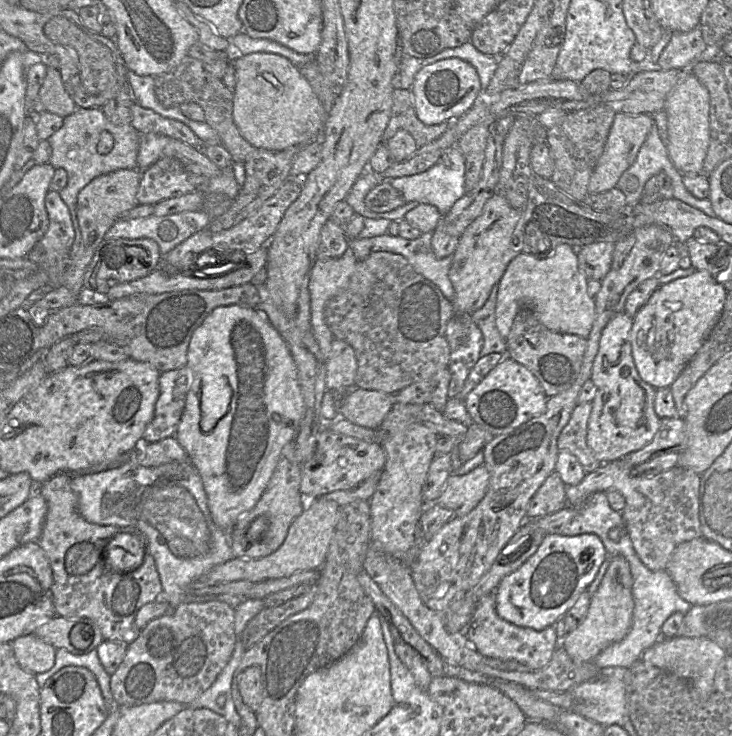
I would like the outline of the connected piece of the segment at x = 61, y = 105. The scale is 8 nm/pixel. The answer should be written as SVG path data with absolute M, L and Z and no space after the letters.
M48 67L48 72L39 91L39 101L45 111L63 118L73 114L77 106L66 90L60 70Z

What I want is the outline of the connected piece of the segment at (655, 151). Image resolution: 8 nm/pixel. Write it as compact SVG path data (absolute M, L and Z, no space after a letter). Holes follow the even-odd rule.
M653 123L651 130L642 144L634 163L621 175L616 188L621 190L626 197L627 205L636 205L640 202L646 182L654 175L664 172L671 180L673 198L697 208L710 217L716 217L709 198L698 199L693 196L683 183L683 175L671 162L666 145L662 142L658 128ZM635 176L639 186L634 192L629 192L626 182L629 177Z

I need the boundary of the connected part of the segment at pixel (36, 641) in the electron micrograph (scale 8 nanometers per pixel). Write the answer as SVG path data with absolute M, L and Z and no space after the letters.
M34 633L22 635L11 644L19 664L33 674L46 672L55 663L56 648Z

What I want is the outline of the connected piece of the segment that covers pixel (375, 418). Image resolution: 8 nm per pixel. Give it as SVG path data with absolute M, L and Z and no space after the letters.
M356 387L346 396L339 416L366 428L378 429L394 402L394 394Z

